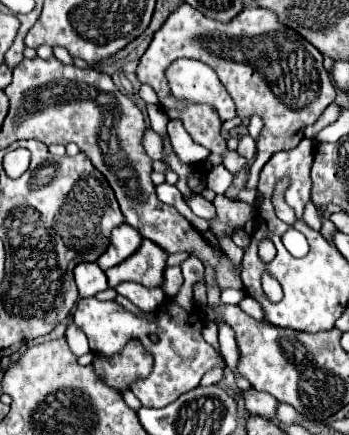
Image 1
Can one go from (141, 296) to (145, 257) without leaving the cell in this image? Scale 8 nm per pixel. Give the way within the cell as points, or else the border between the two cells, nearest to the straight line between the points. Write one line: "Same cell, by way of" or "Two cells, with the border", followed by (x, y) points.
Two cells, with the border (115, 288), (117, 287), (117, 285), (126, 282), (140, 283), (141, 285), (143, 285), (143, 287), (148, 288), (162, 288)

